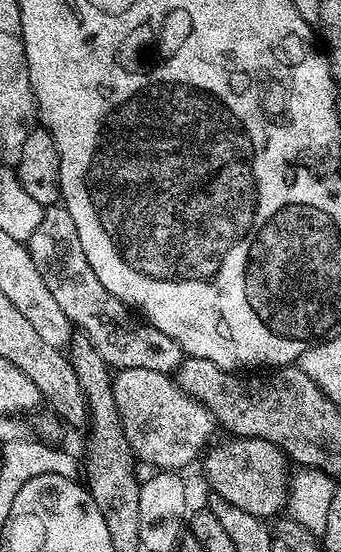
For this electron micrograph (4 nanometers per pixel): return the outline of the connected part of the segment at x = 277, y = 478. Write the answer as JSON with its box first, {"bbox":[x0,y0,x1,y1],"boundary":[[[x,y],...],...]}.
{"bbox":[201,437,288,517],"boundary":[[[238,437],[233,441],[235,443],[226,443],[223,447],[211,446],[201,460],[217,498],[259,517],[271,517],[281,507],[283,510],[288,503],[288,474],[283,448],[263,439]]]}

